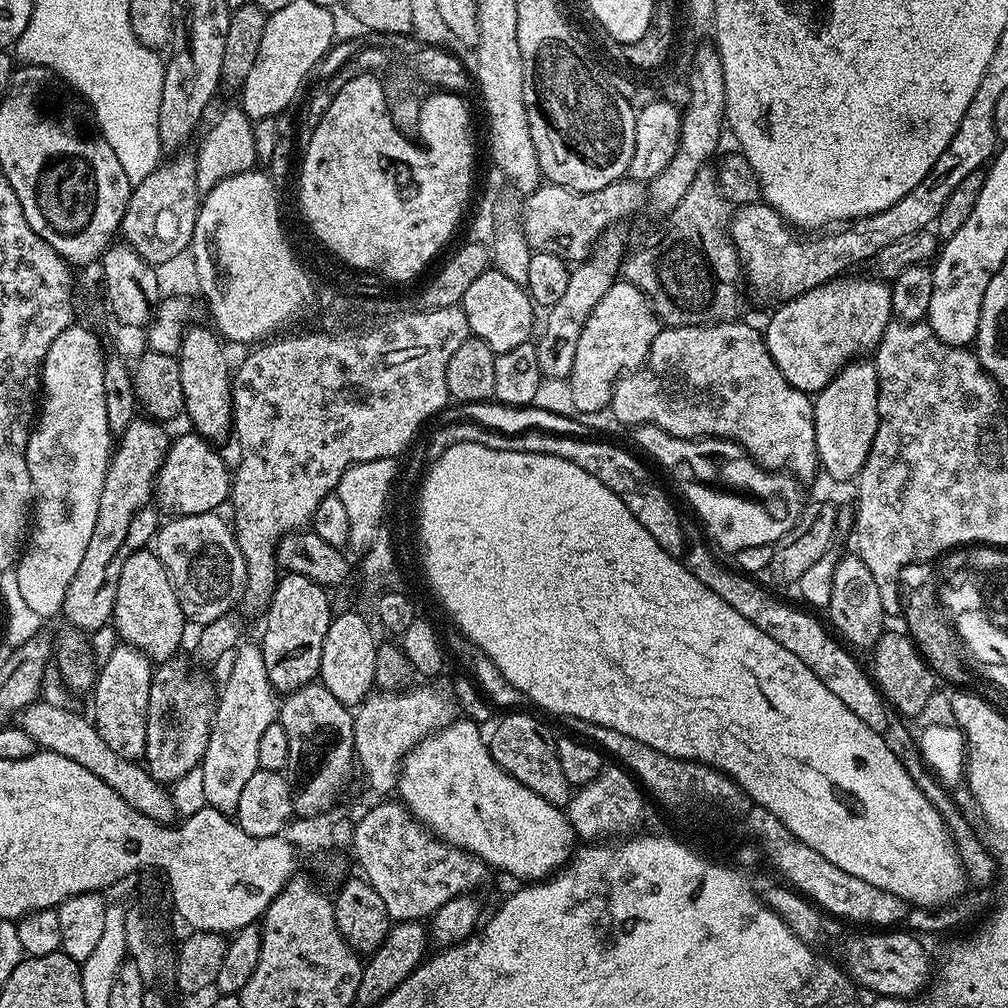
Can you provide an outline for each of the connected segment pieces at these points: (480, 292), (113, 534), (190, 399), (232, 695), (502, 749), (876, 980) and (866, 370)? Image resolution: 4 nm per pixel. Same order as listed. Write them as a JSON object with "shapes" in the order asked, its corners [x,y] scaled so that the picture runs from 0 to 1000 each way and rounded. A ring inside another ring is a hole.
{"shapes":[[[[491,268],[474,272],[474,276],[470,276],[462,288],[458,305],[465,330],[482,339],[482,343],[486,343],[493,351],[510,347],[510,343],[518,343],[529,336],[528,324],[532,321],[533,307],[528,301],[528,295],[524,293],[523,285],[506,280],[502,272]]],[[[132,415],[129,423],[114,438],[105,466],[103,481],[99,487],[97,512],[89,538],[85,538],[85,550],[77,558],[77,565],[65,581],[62,608],[80,628],[95,627],[110,616],[117,573],[125,554],[140,547],[143,540],[152,535],[157,527],[156,501],[153,499],[155,471],[167,448],[169,432],[162,420],[151,415]]],[[[188,324],[179,340],[177,356],[181,371],[181,391],[183,392],[183,409],[194,432],[207,438],[215,438],[222,432],[227,432],[232,421],[230,412],[230,387],[232,369],[226,366],[226,353],[222,350],[223,342],[219,334],[209,324]]],[[[239,638],[229,648],[228,655],[230,655],[230,664],[222,675],[222,684],[220,682],[217,684],[214,706],[210,710],[208,736],[204,740],[202,755],[197,760],[200,764],[203,799],[223,808],[233,807],[244,776],[248,776],[248,771],[259,762],[256,756],[256,735],[260,732],[264,720],[273,718],[276,714],[276,688],[271,685],[268,673],[264,669],[264,657],[260,653],[257,638]]],[[[516,705],[501,709],[504,711],[493,720],[492,731],[486,734],[490,749],[506,769],[530,784],[530,788],[542,792],[547,798],[563,799],[569,789],[569,782],[563,777],[562,768],[558,768],[558,756],[552,743],[553,731],[548,730],[547,724],[538,715]]],[[[891,923],[862,924],[857,930],[843,930],[837,937],[835,956],[842,969],[854,981],[857,979],[869,984],[865,986],[870,989],[908,989],[922,975],[921,944],[913,938],[914,930],[901,923],[896,923],[897,925],[887,925]]],[[[849,355],[834,365],[832,371],[808,393],[810,451],[813,463],[825,476],[852,473],[861,457],[867,431],[873,422],[871,411],[871,375],[864,356]]]]}

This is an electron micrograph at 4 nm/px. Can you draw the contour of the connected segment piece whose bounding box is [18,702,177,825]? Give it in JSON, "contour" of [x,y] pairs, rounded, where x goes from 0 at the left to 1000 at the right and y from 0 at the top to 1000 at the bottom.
{"contour":[[[37,696],[29,698],[18,710],[18,720],[34,732],[36,738],[44,744],[57,746],[89,764],[105,780],[112,782],[131,802],[141,808],[153,812],[161,818],[166,818],[170,810],[176,809],[175,801],[171,798],[171,787],[158,774],[153,774],[142,757],[132,754],[122,754],[97,728],[94,717],[67,702],[59,702],[56,698],[43,698]]]}

